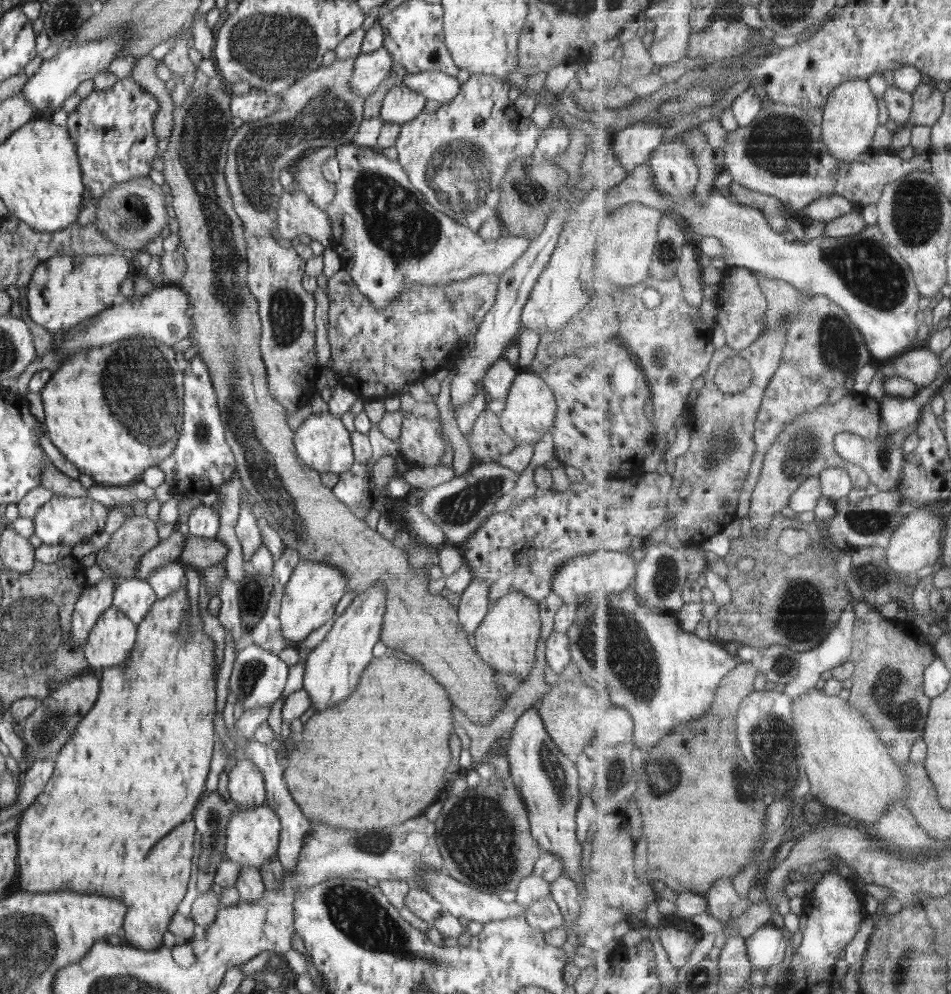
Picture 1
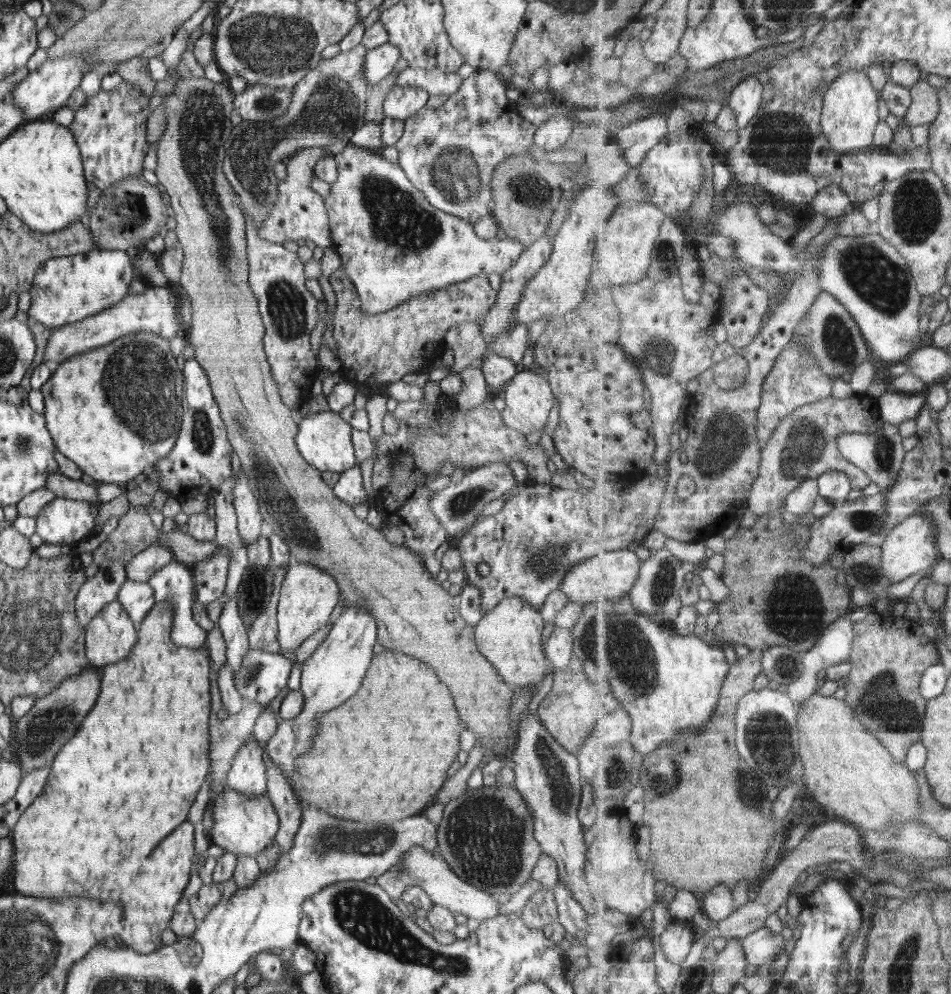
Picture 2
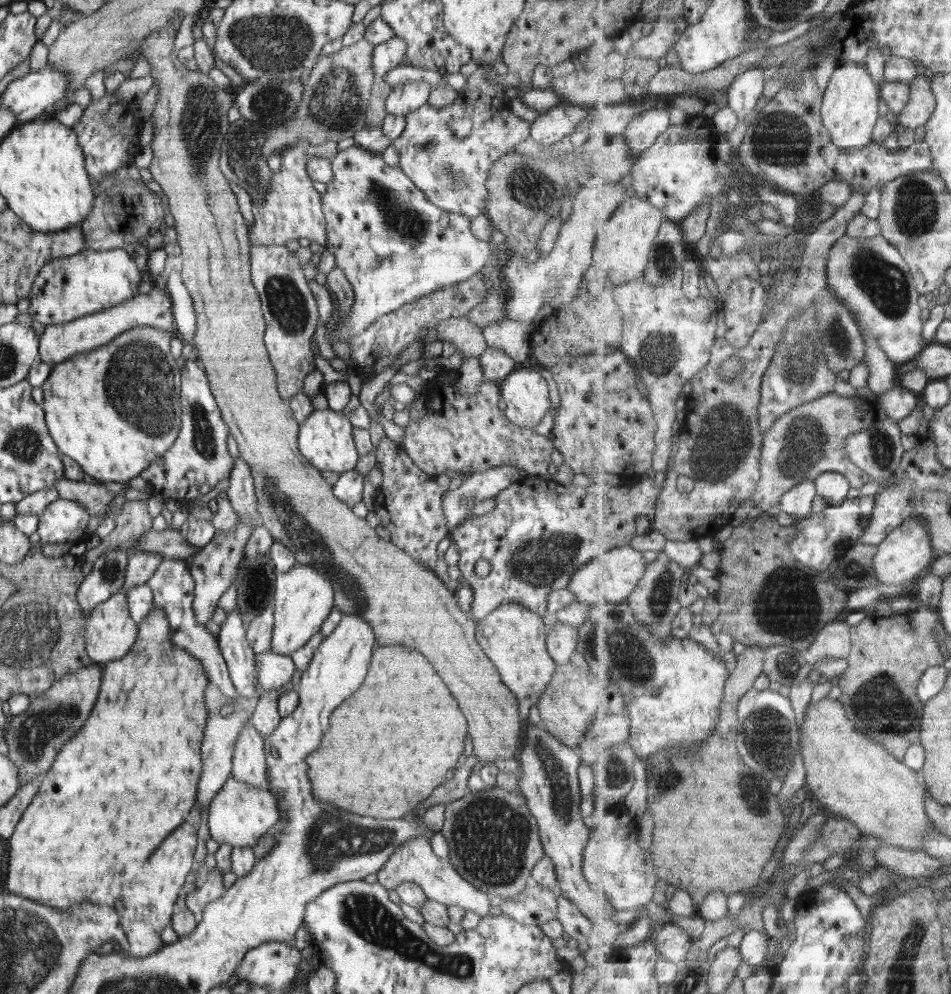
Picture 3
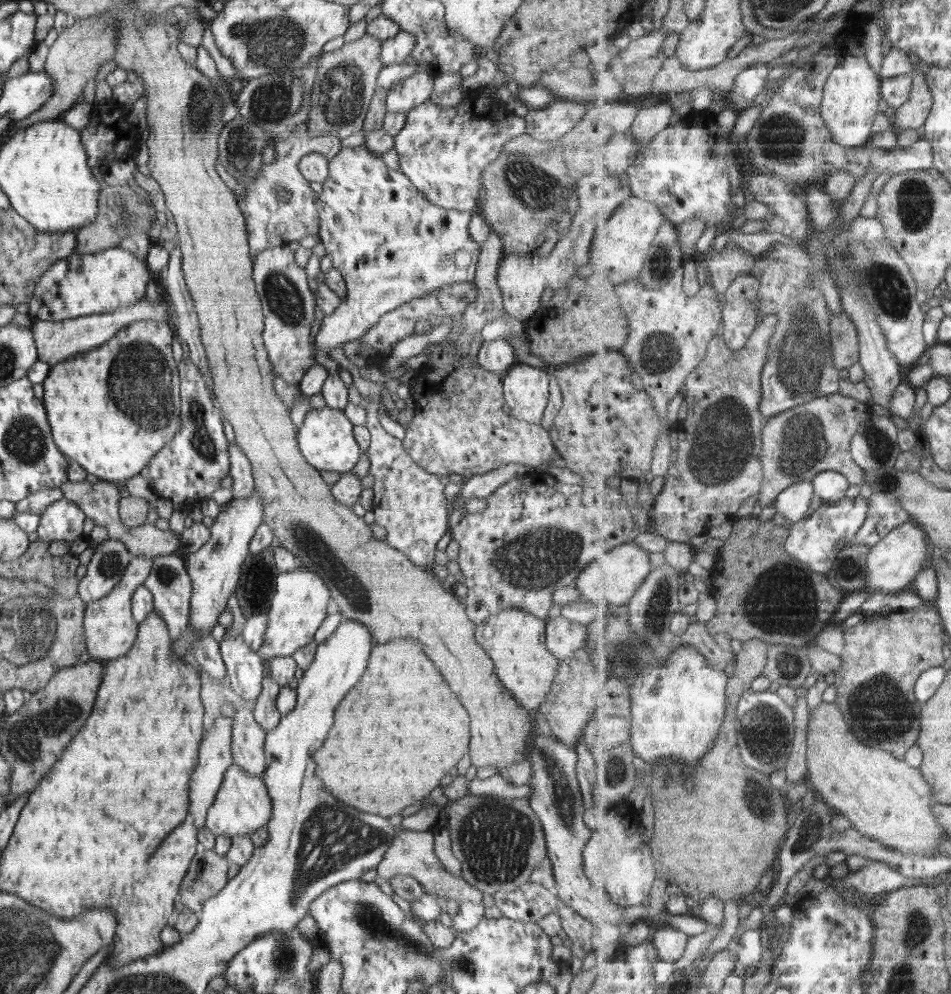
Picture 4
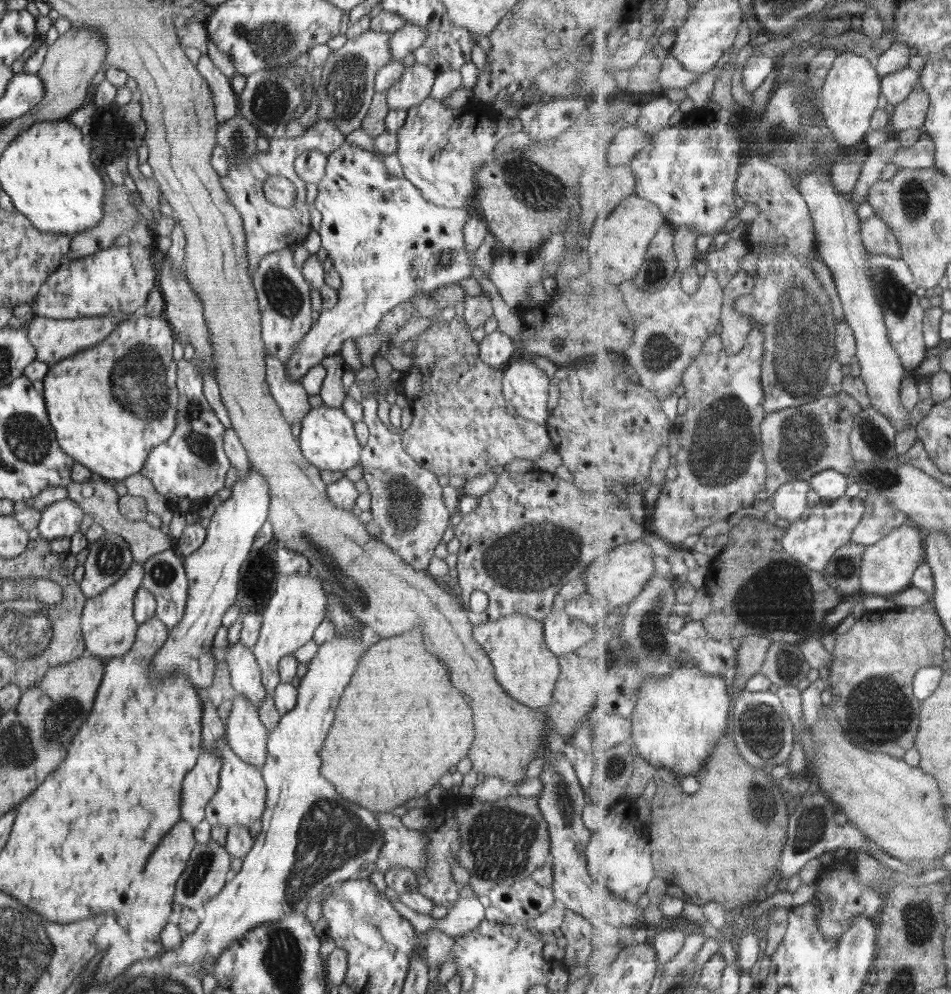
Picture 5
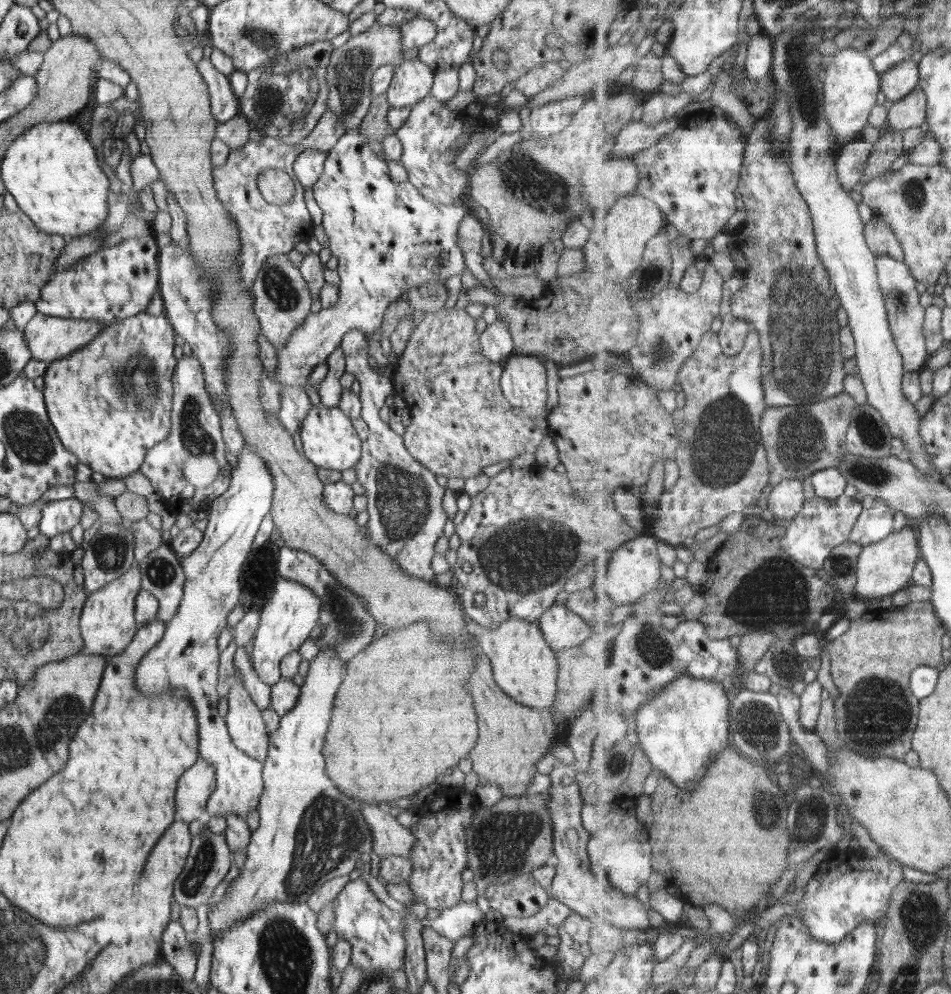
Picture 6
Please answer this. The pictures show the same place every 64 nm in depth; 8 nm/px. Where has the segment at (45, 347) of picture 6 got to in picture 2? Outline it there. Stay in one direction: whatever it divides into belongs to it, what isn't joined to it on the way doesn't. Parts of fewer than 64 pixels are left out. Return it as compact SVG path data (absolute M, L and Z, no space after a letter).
M148 286L144 292L124 296L120 302L98 314L52 330L46 348L44 348L43 361L53 374L59 364L71 356L106 346L124 335L148 331L170 341L178 334L182 334L183 330L182 320L178 314L176 292L166 287Z

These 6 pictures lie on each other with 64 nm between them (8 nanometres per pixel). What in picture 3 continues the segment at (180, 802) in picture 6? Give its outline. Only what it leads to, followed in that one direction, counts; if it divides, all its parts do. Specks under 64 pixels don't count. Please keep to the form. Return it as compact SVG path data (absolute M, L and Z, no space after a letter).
M254 702L244 703L236 712L228 717L210 718L207 720L206 730L204 731L204 739L202 739L201 756L202 756L202 773L200 773L200 780L198 780L198 793L196 793L196 800L200 804L200 814L208 808L212 799L217 792L222 789L224 783L229 779L232 772L234 745L238 741L240 729L250 722L252 710L254 710Z

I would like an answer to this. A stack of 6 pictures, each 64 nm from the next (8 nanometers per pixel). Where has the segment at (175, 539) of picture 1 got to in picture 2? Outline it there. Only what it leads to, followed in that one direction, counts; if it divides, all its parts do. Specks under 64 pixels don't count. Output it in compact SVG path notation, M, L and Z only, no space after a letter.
M150 545L146 550L132 557L132 561L126 566L127 579L133 582L148 582L152 575L166 566L172 558L170 548L166 546Z

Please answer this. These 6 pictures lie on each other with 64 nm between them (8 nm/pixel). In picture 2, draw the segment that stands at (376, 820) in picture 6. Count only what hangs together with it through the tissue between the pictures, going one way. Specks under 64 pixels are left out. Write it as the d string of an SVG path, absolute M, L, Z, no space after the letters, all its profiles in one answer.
M420 845L410 847L410 849L401 856L401 864L394 865L392 869L380 875L380 877L377 878L377 884L390 895L390 898L392 898L394 902L395 898L402 896L402 891L404 891L407 886L416 885L429 894L432 902L443 907L448 907L452 912L462 912L462 914L466 915L468 918L476 918L482 921L487 918L495 917L496 912L498 912L498 904L492 902L492 897L490 898L486 891L478 890L475 886L461 880L448 868L442 856L436 856L430 853L430 850L424 849L424 847Z

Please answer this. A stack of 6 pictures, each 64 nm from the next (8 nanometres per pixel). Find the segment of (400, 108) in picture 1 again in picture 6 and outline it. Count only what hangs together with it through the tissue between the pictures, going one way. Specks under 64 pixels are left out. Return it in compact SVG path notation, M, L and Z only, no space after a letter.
M400 58L395 63L394 77L386 92L388 103L392 108L412 108L426 95L431 94L435 73L433 67L424 64L419 58Z

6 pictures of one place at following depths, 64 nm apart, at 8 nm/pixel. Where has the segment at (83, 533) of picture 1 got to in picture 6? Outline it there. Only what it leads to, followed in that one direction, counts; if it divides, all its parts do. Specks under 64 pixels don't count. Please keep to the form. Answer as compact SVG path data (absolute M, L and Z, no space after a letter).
M76 497L44 503L39 522L40 533L48 538L54 535L71 532L72 527L80 522L82 502Z

